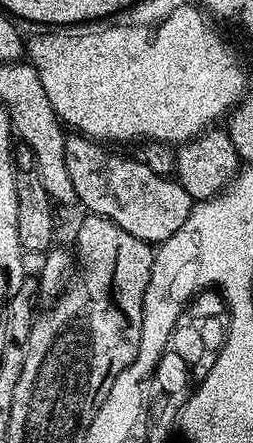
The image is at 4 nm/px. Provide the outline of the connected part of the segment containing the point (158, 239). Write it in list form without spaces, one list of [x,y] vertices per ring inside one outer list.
[[[71,133],[65,141],[65,165],[69,168],[69,181],[77,189],[77,200],[84,203],[92,215],[100,215],[116,223],[125,233],[133,233],[141,241],[152,245],[164,243],[185,221],[193,201],[189,193],[174,178],[153,173],[142,158],[114,155],[102,142],[86,135]]]

